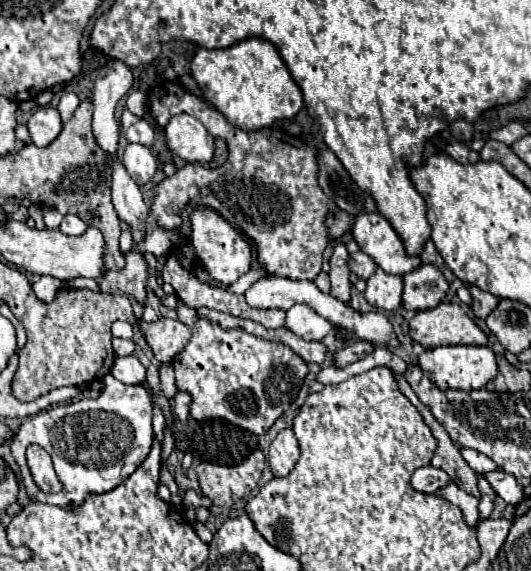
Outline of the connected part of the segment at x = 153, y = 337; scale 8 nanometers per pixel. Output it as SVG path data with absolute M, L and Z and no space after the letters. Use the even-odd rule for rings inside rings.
M158 319L156 323L140 323L140 329L146 335L148 345L152 347L154 357L160 363L170 363L174 355L182 351L182 347L190 341L190 327L178 319Z

